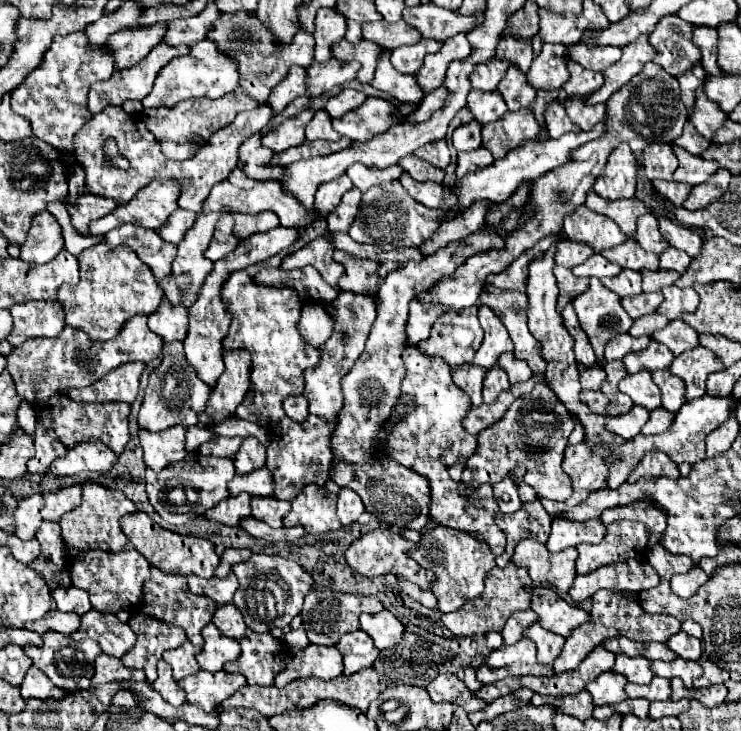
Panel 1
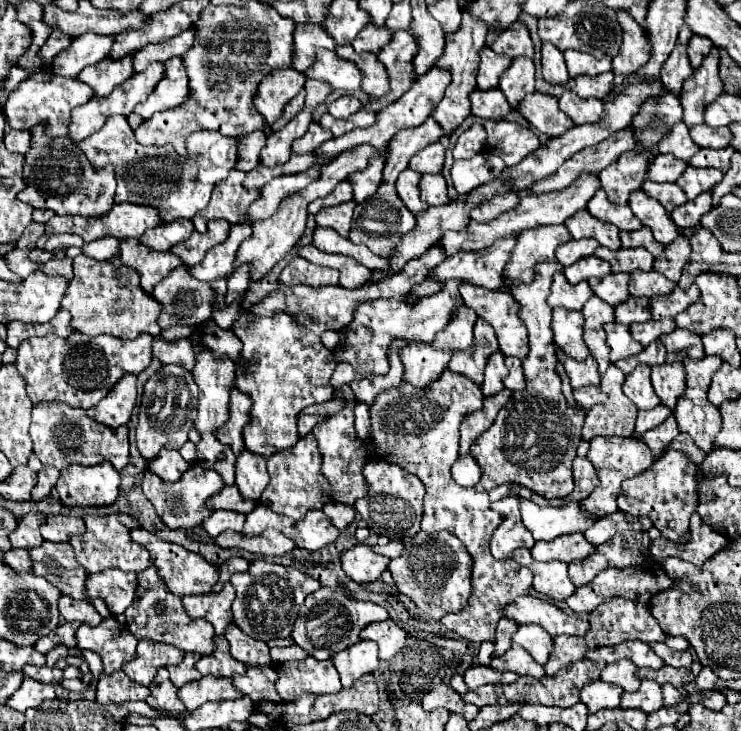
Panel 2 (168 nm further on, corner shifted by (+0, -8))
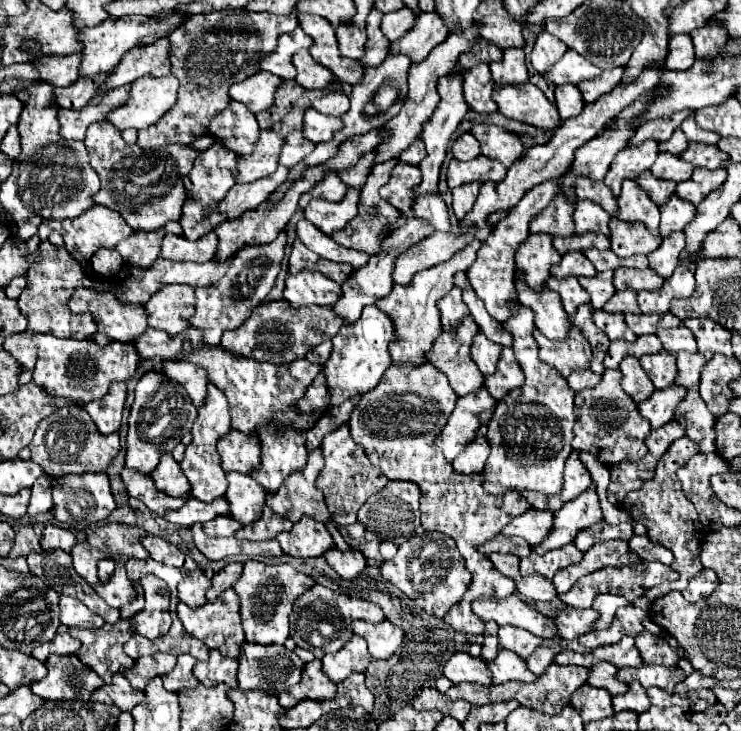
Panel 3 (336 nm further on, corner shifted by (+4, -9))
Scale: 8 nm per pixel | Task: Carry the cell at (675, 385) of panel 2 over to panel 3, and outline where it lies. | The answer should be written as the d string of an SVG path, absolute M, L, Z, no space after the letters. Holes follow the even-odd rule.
M659 351L655 355L643 355L639 361L657 389L665 389L673 385L677 377L677 363L669 351Z

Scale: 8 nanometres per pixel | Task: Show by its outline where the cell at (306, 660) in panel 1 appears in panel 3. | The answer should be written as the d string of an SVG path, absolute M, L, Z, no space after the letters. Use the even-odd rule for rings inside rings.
M315 659L305 665L303 681L285 693L279 693L277 699L283 709L291 709L295 707L295 703L303 699L313 699L313 701L333 699L335 691L337 691L337 685L321 671L321 663Z

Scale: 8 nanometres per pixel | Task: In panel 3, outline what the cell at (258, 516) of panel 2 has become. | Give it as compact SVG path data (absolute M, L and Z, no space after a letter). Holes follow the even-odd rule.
M269 507L263 509L263 517L251 525L241 527L241 531L237 531L237 539L249 539L249 541L269 541L275 539L277 533L281 531L291 531L293 523L281 515L277 515L275 511L271 511Z

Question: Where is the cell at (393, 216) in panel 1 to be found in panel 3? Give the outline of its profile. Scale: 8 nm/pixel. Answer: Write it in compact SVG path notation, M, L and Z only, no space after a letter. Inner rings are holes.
M393 159L393 161L387 161L387 163L379 163L379 165L375 165L375 167L371 169L369 179L367 179L365 187L361 189L361 199L359 199L359 213L357 213L357 217L353 217L341 231L333 233L333 235L331 235L333 241L337 241L339 245L345 245L345 247L349 247L349 249L365 251L365 253L369 253L369 255L375 255L377 251L381 251L381 235L379 235L381 227L387 225L387 223L391 223L391 221L395 221L395 219L399 217L399 211L397 211L393 205L389 205L387 201L383 201L381 195L379 195L379 189L389 181L389 175L391 175L391 169L393 169L395 163L397 163L397 161Z

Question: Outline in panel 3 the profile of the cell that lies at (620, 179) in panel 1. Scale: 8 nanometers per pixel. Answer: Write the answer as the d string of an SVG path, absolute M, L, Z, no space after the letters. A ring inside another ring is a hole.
M645 141L637 147L625 147L619 151L605 175L605 185L611 187L613 195L617 197L621 191L623 179L637 179L645 169L649 169L657 159L657 141Z

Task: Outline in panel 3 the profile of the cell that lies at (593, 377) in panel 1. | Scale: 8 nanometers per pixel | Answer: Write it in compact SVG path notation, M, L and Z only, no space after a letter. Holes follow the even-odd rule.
M575 325L569 327L569 335L561 343L547 339L537 329L533 331L533 337L537 337L539 341L537 345L541 361L555 367L563 377L569 377L575 369L589 369L591 347L589 341L581 335L581 329L577 329Z

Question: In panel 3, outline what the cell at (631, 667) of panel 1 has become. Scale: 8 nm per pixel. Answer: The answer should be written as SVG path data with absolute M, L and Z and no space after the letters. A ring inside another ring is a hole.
M595 663L589 671L589 679L587 683L593 685L593 687L601 687L605 689L609 695L623 695L627 691L627 685L617 681L615 679L615 673L617 673L617 667L613 667L611 663Z

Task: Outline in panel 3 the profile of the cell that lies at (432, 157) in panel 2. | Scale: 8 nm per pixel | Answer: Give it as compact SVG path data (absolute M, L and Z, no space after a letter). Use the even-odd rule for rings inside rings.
M415 139L415 141L399 155L399 161L405 161L405 163L409 163L409 165L419 165L423 157L425 157L425 147L423 147L421 139Z

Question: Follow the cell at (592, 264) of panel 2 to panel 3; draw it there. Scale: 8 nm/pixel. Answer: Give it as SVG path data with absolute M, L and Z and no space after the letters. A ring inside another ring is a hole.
M569 251L563 255L561 263L557 267L553 267L553 277L579 277L579 275L585 275L585 277L593 277L597 271L595 267L589 263L589 259L579 253L579 251Z

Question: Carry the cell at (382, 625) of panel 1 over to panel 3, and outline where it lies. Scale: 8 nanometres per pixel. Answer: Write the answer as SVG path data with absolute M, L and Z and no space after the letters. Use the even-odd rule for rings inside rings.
M387 619L381 623L357 621L353 623L353 633L361 635L367 641L373 659L389 659L403 643L403 629Z

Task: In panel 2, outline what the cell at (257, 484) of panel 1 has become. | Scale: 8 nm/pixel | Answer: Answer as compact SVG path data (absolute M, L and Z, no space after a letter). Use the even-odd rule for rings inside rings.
M225 486L219 494L215 494L211 500L209 500L209 506L211 508L223 508L223 510L235 510L235 512L241 512L241 514L249 514L251 510L257 508L259 502L245 502L245 498L241 498L237 486Z

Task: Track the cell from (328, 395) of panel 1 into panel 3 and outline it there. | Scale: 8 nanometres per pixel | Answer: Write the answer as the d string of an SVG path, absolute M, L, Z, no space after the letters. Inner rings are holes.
M341 425L337 431L329 433L323 439L321 451L325 457L325 467L317 477L317 487L325 495L325 503L331 513L331 519L337 525L353 525L353 523L357 523L357 511L361 509L361 505L369 499L369 495L375 495L377 491L381 491L381 487L385 487L387 479L385 479L385 475L381 475L379 467L373 467L365 449L361 445L353 443L347 425Z

